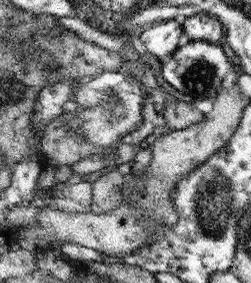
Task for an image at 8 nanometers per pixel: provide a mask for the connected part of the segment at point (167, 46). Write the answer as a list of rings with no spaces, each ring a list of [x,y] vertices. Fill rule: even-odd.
[[[162,20],[147,30],[141,31],[140,42],[144,43],[147,52],[164,61],[176,52],[178,40],[182,34],[182,25],[177,20]]]

